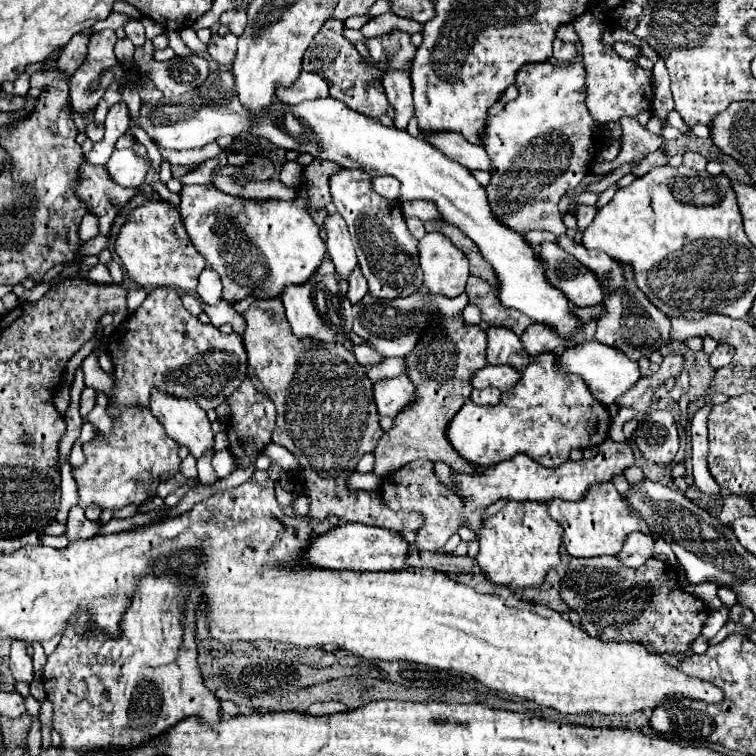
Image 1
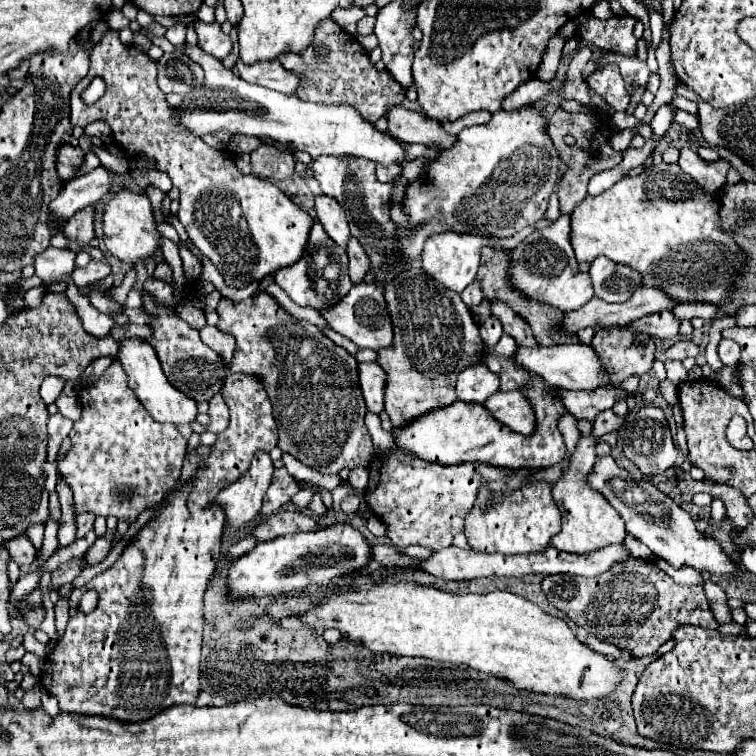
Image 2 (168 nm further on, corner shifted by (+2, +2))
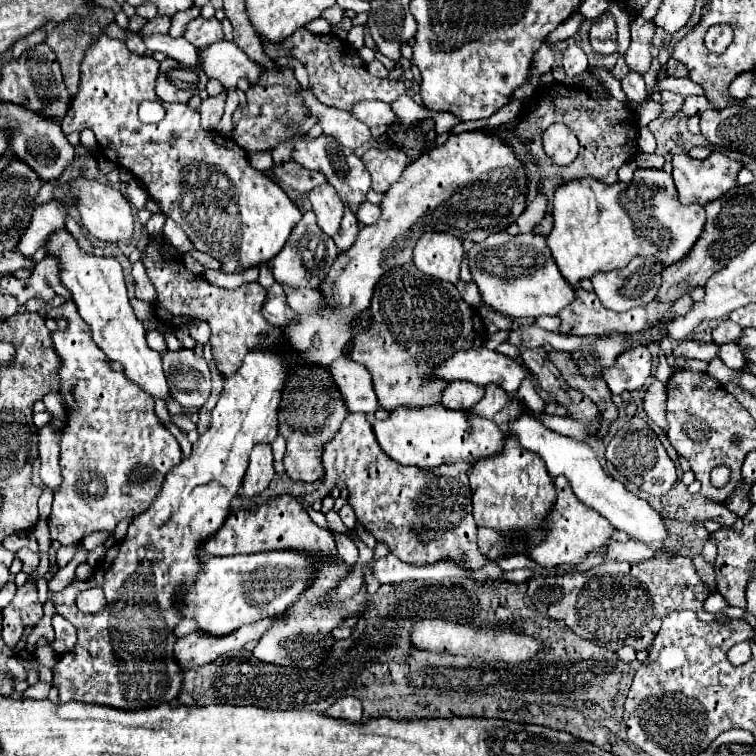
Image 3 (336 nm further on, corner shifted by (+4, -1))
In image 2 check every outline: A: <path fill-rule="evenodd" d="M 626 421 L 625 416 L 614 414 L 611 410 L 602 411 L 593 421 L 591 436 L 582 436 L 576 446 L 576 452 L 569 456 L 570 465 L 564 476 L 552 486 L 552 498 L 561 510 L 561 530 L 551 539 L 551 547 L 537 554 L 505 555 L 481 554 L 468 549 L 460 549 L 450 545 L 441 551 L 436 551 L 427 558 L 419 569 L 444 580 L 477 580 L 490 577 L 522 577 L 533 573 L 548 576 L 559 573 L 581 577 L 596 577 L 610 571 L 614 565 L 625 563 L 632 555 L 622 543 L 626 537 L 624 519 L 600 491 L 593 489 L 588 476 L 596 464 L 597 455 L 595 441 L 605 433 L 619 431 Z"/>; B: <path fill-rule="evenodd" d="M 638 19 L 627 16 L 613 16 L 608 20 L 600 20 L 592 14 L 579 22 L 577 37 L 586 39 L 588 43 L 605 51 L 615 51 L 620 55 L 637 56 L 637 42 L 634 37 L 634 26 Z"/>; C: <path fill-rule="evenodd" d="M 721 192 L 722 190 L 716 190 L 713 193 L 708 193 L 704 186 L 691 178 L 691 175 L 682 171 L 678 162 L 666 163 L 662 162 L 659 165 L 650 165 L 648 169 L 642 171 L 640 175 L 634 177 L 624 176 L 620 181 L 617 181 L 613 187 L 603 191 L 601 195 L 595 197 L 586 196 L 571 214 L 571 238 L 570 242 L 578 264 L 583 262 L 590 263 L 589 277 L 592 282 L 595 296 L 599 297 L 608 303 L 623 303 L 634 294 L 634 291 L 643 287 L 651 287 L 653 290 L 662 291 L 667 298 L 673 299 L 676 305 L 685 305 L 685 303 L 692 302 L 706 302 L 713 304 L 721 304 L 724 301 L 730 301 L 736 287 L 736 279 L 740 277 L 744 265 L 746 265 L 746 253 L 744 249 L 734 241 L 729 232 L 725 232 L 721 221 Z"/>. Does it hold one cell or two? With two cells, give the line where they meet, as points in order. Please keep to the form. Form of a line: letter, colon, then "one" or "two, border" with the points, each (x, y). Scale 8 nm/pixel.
A: two, border (621, 543), (611, 543), (582, 554), (558, 550), (551, 546)
B: one
C: two, border (591, 264), (600, 254), (615, 262), (628, 264), (641, 276), (642, 285)

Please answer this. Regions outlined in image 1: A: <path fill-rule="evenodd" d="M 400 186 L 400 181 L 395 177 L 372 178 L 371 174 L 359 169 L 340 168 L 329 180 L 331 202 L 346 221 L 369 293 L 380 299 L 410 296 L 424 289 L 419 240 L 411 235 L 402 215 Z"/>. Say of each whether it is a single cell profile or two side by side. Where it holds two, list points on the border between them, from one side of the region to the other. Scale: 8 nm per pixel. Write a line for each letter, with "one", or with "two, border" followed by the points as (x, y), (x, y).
A: two, border (373, 178), (372, 187), (381, 196), (385, 196), (390, 200), (398, 200)

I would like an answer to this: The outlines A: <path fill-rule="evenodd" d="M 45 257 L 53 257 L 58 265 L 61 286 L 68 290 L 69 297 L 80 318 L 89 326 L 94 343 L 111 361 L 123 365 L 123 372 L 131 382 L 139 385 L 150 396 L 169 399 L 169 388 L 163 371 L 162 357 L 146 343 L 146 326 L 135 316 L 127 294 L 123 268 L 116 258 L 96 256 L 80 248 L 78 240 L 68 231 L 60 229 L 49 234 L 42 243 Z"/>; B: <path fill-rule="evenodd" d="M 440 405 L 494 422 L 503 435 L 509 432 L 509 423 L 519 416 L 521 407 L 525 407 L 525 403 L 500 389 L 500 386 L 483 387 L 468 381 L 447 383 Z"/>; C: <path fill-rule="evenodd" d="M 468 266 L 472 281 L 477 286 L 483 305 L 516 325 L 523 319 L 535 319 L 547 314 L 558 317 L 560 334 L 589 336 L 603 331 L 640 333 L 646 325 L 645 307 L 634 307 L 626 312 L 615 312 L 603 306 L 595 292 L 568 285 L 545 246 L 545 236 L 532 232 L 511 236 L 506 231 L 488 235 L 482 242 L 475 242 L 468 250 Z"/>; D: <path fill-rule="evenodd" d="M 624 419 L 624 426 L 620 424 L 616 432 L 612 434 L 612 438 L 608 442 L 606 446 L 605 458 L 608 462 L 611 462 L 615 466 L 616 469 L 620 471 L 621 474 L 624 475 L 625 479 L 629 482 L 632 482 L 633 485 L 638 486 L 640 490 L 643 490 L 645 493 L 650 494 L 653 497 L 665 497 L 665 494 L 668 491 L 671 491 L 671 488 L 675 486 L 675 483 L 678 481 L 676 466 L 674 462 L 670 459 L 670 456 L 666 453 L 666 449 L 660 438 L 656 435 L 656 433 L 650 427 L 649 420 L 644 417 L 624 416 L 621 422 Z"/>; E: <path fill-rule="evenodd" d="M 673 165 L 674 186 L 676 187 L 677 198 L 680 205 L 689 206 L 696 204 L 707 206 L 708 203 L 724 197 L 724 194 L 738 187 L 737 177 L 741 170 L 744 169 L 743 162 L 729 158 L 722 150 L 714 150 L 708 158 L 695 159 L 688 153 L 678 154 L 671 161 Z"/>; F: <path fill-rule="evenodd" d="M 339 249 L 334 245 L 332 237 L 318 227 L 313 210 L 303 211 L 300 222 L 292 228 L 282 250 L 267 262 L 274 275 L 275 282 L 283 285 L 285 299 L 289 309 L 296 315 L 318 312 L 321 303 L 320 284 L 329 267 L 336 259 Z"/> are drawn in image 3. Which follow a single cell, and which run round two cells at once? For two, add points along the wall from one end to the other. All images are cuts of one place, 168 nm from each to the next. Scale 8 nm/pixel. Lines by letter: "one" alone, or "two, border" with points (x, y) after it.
A: one
B: two, border (484, 387), (483, 395), (467, 411)
C: two, border (576, 288), (572, 300), (562, 307), (556, 315)
D: one
E: one
F: two, border (283, 285), (286, 284), (295, 288), (310, 287), (318, 290)

